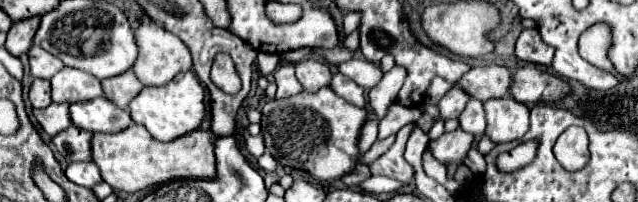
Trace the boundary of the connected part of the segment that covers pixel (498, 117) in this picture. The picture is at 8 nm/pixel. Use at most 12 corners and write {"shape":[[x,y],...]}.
{"shape":[[489,99],[485,135],[495,143],[521,139],[529,107]]}

